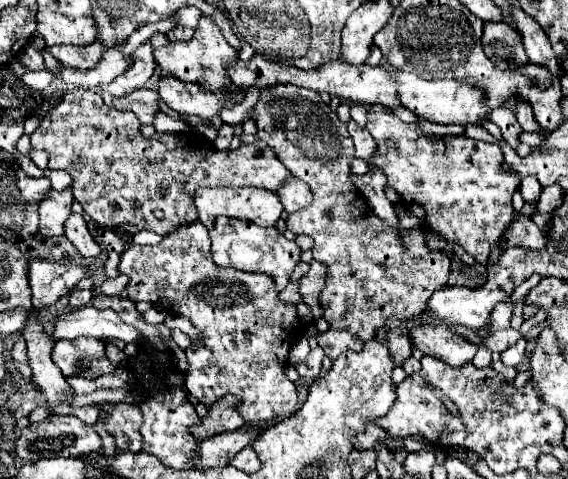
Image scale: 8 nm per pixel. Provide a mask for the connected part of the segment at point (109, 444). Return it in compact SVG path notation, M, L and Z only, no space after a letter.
M97 423L95 425L95 431L101 435L101 439L103 439L103 447L101 447L101 453L107 453L107 455L113 455L115 451L117 451L117 447L115 447L115 439L113 439L113 435L109 435L105 429L103 429L103 425L101 423Z

